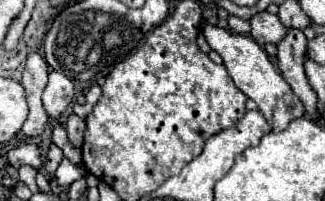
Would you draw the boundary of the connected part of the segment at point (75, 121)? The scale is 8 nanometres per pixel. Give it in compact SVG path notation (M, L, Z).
M71 114L69 118L67 118L67 124L65 124L65 128L67 128L67 136L69 136L69 142L79 150L81 146L83 146L83 134L85 134L85 120L81 120L79 116L75 116L75 114Z

